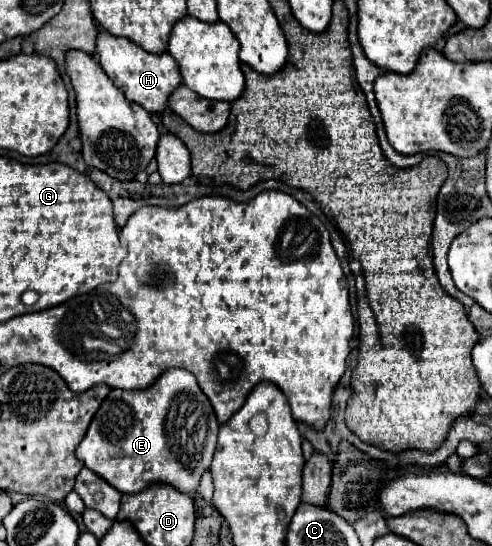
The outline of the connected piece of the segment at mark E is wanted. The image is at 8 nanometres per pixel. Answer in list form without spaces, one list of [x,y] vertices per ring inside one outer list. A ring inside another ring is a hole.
[[[168,370],[154,386],[144,390],[112,390],[108,398],[102,402],[100,410],[96,412],[90,428],[76,448],[78,460],[84,462],[94,474],[106,480],[122,494],[136,494],[148,488],[150,484],[170,484],[184,494],[194,494],[202,474],[210,468],[214,450],[216,450],[216,436],[218,436],[218,420],[212,410],[210,400],[200,390],[196,378],[188,370]]]

